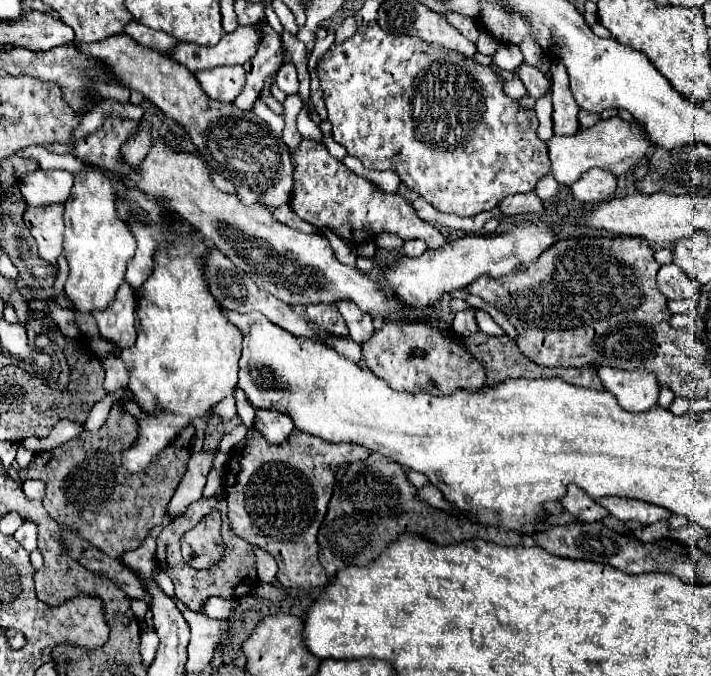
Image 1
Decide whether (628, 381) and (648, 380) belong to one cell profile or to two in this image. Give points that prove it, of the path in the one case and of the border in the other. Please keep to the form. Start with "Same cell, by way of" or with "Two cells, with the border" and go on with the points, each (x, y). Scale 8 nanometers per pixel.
Same cell, by way of (638, 383)

